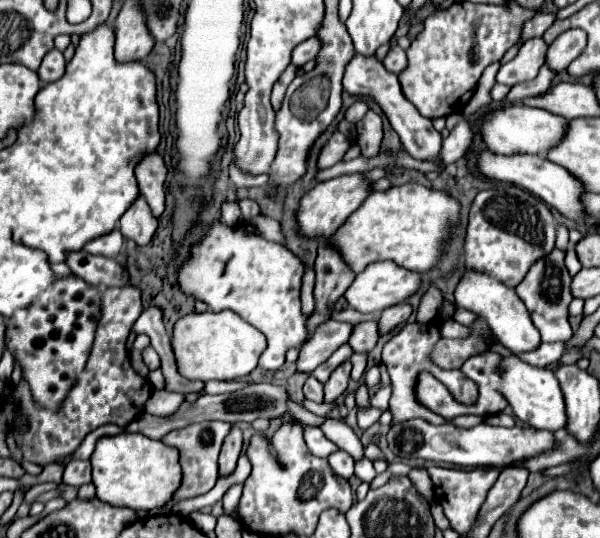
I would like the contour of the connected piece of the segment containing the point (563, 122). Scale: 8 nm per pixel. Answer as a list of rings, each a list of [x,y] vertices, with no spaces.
[[[512,104],[502,110],[484,114],[480,120],[482,128],[482,138],[490,152],[502,154],[502,156],[512,156],[512,154],[538,154],[546,156],[560,140],[566,136],[568,130],[568,120],[564,116],[554,116],[552,112],[540,110],[540,108],[530,108],[524,104]]]

